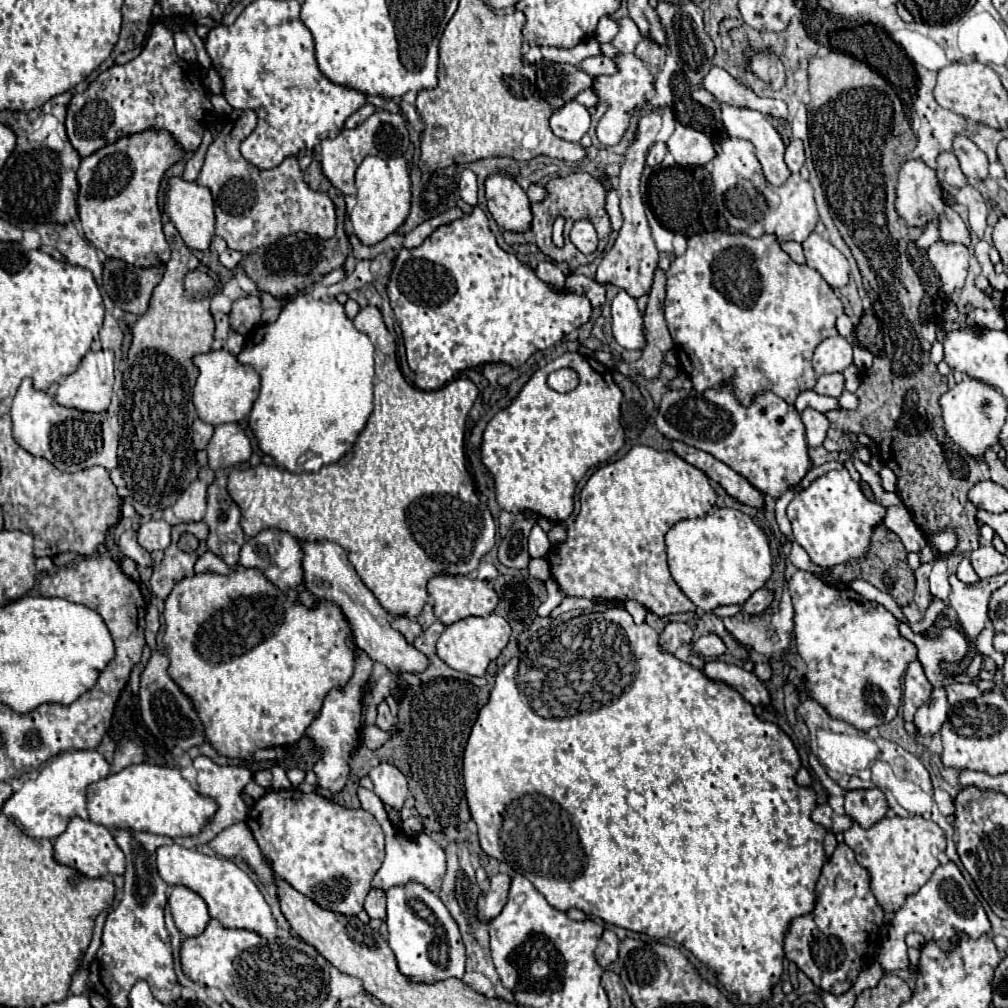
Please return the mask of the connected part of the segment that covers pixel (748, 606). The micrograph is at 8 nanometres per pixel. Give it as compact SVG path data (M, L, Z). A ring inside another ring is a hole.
M759 588L757 592L753 592L745 604L741 604L741 614L747 616L759 616L765 612L765 608L773 602L773 592L767 588Z

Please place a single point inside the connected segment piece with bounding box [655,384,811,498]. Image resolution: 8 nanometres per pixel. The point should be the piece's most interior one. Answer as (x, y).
(765, 443)

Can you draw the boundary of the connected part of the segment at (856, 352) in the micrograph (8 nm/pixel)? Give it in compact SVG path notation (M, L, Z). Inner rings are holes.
M853 346L853 362L859 371L869 369L873 364L874 356L865 348Z

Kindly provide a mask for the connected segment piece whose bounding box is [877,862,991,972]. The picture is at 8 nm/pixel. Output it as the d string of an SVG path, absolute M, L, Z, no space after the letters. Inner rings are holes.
M953 862L941 864L933 876L919 888L917 894L909 896L907 902L901 906L901 910L895 912L895 918L889 924L887 942L881 944L877 962L883 966L883 970L899 970L903 964L903 940L909 932L919 932L925 936L927 942L937 942L943 952L951 952L955 946L955 940L961 934L967 934L969 938L979 938L981 934L987 934L991 930L989 918L969 888L967 880L959 872L959 868Z

